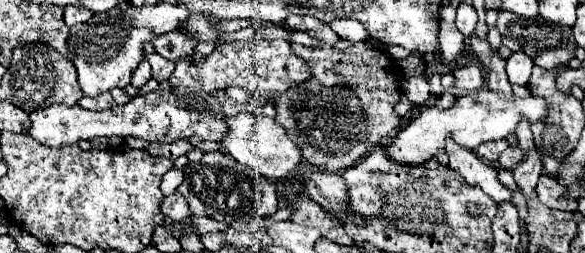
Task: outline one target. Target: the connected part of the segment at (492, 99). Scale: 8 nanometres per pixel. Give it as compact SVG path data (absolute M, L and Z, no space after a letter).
M481 88L477 92L477 98L475 98L475 94L465 94L465 96L457 98L453 108L449 108L449 110L437 110L435 106L423 110L415 120L411 120L393 138L393 142L387 146L387 150L389 150L391 158L397 160L397 162L421 164L421 162L433 158L439 148L443 148L443 140L447 136L455 138L455 142L459 146L475 150L481 142L501 140L501 138L507 138L509 134L515 134L515 128L523 120L527 120L529 124L539 122L541 118L545 118L547 110L549 110L549 104L541 96L531 94L529 98L521 100L517 96L509 98L507 94L497 94L497 92L489 90L489 88Z

